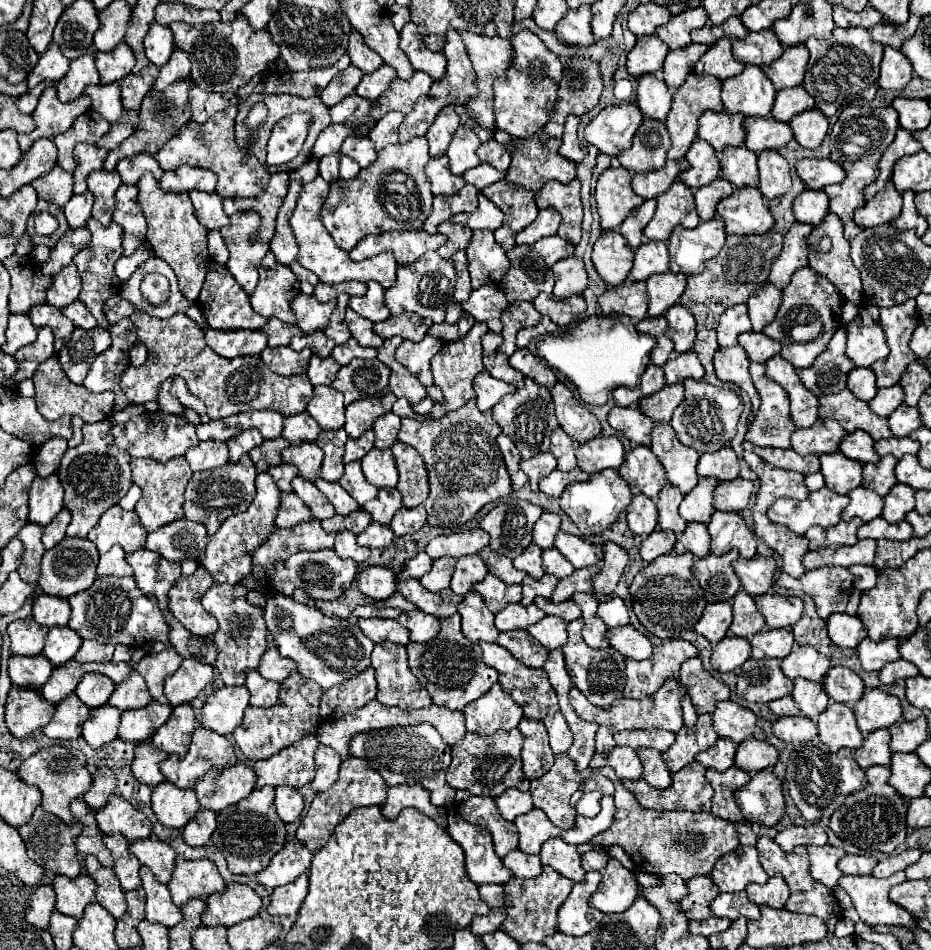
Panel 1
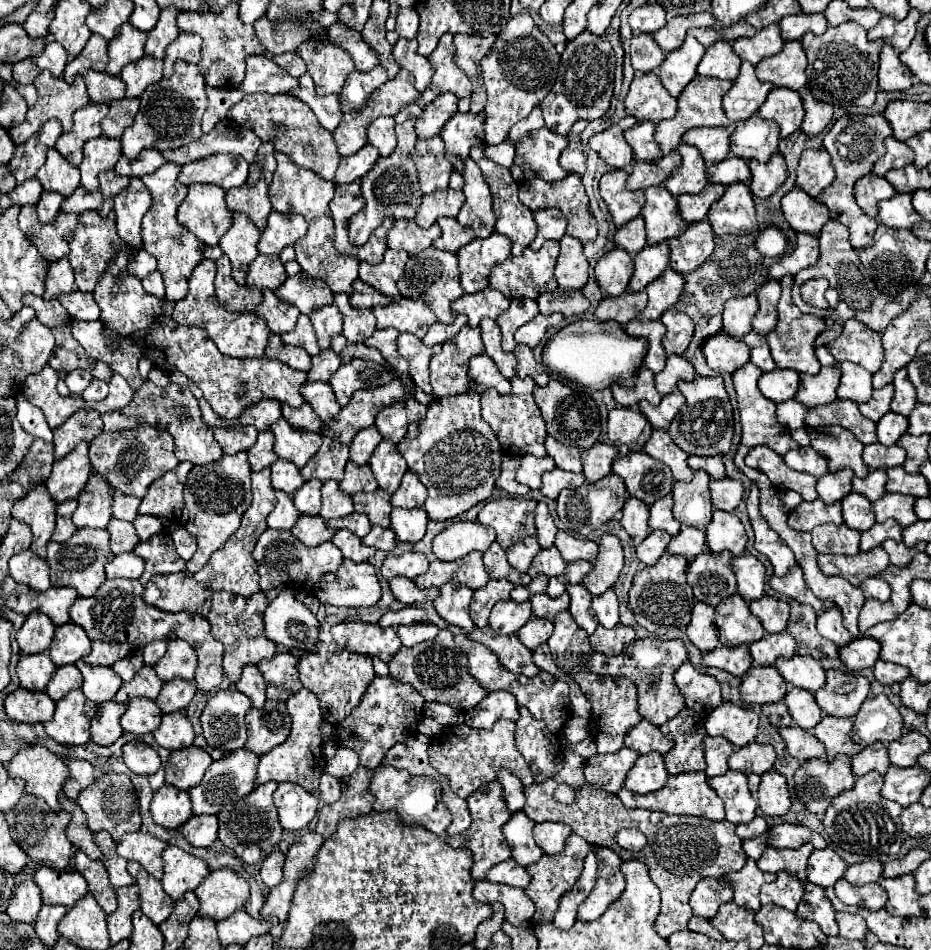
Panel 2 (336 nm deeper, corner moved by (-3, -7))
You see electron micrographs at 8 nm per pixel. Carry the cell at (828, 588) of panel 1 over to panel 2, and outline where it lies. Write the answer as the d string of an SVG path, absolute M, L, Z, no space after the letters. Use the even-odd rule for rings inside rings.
M794 565L784 577L772 577L770 587L778 591L780 595L786 595L786 597L796 599L798 603L810 605L818 615L834 607L832 601L822 601L808 589L808 585L804 583L804 571L798 565Z

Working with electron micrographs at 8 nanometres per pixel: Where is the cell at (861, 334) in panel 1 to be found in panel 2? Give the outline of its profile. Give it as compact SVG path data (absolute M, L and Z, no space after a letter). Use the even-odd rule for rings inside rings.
M854 319L844 323L842 335L830 343L830 351L838 363L852 361L870 373L876 373L884 361L880 333Z

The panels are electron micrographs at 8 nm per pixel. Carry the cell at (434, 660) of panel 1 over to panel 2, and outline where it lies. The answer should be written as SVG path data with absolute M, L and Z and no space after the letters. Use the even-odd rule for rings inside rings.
M442 629L432 641L418 643L416 647L410 647L410 649L402 647L392 657L388 667L392 677L412 685L426 701L444 703L458 711L468 711L476 707L488 695L488 691L484 691L484 687L480 687L480 683L476 683L476 679L468 675L468 659L460 651L460 647L456 647L454 635L450 629Z

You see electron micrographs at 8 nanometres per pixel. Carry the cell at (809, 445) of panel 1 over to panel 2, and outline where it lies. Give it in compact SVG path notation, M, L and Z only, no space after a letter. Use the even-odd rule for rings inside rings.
M810 445L788 451L784 455L784 461L786 461L788 467L792 467L796 471L806 471L814 477L822 477L824 473L828 473L828 465L826 465L828 461L820 453L816 453Z

